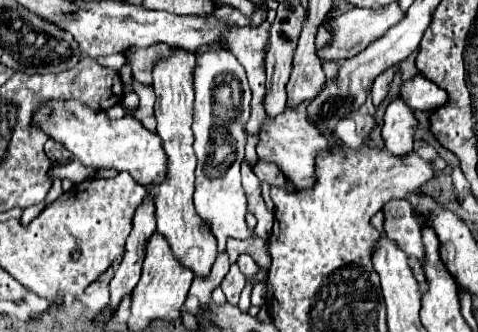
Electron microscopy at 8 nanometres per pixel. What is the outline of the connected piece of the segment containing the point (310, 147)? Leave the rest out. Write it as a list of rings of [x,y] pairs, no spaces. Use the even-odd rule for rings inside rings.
[[[301,103],[297,109],[285,109],[281,115],[277,115],[275,119],[265,119],[261,125],[261,133],[259,133],[259,143],[257,143],[257,155],[259,159],[273,163],[279,167],[279,171],[291,179],[291,183],[301,189],[301,191],[311,191],[315,187],[317,181],[317,173],[315,173],[315,161],[321,153],[331,153],[333,147],[331,143],[319,133],[317,127],[311,127],[311,123],[307,123],[307,115],[305,115],[305,103]]]

